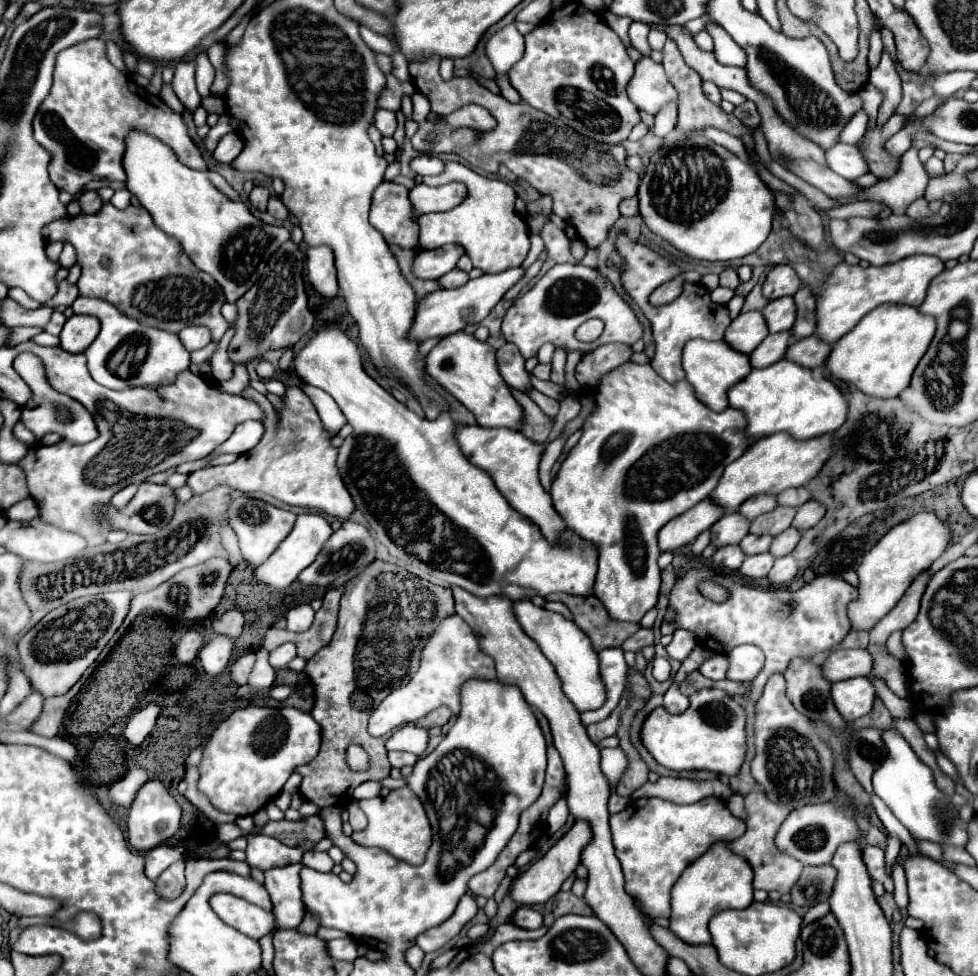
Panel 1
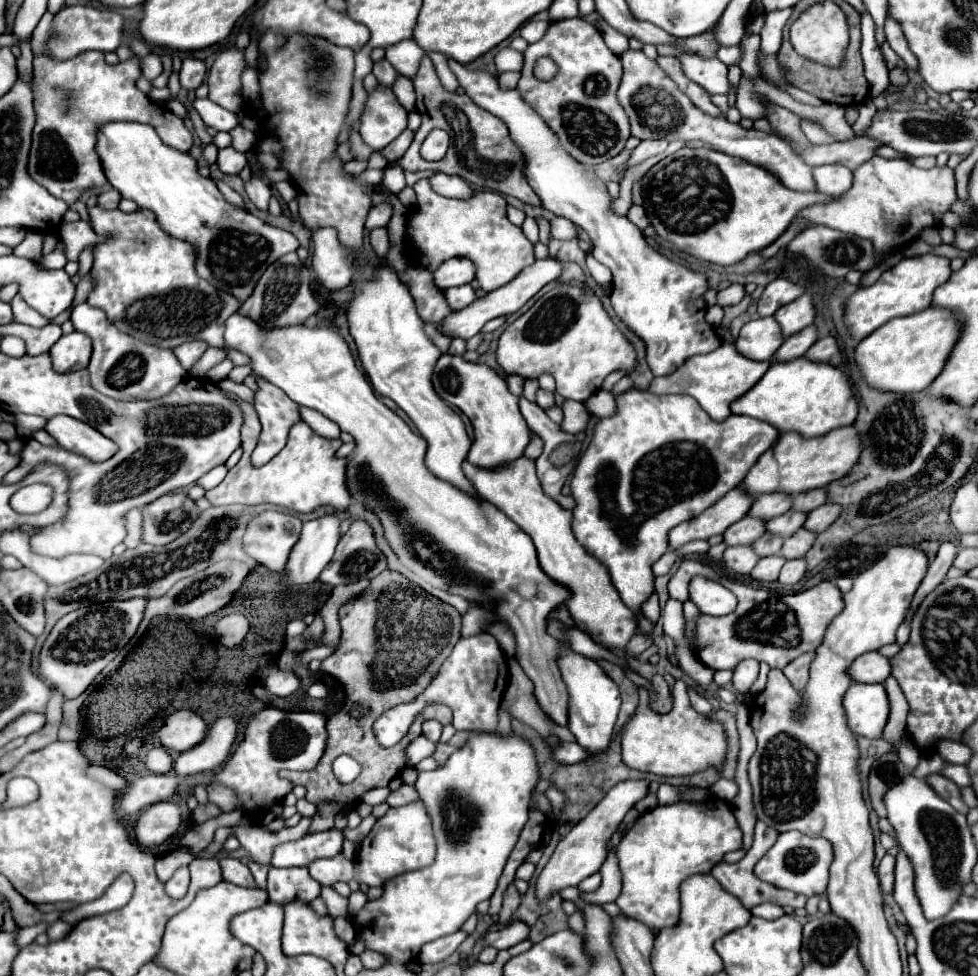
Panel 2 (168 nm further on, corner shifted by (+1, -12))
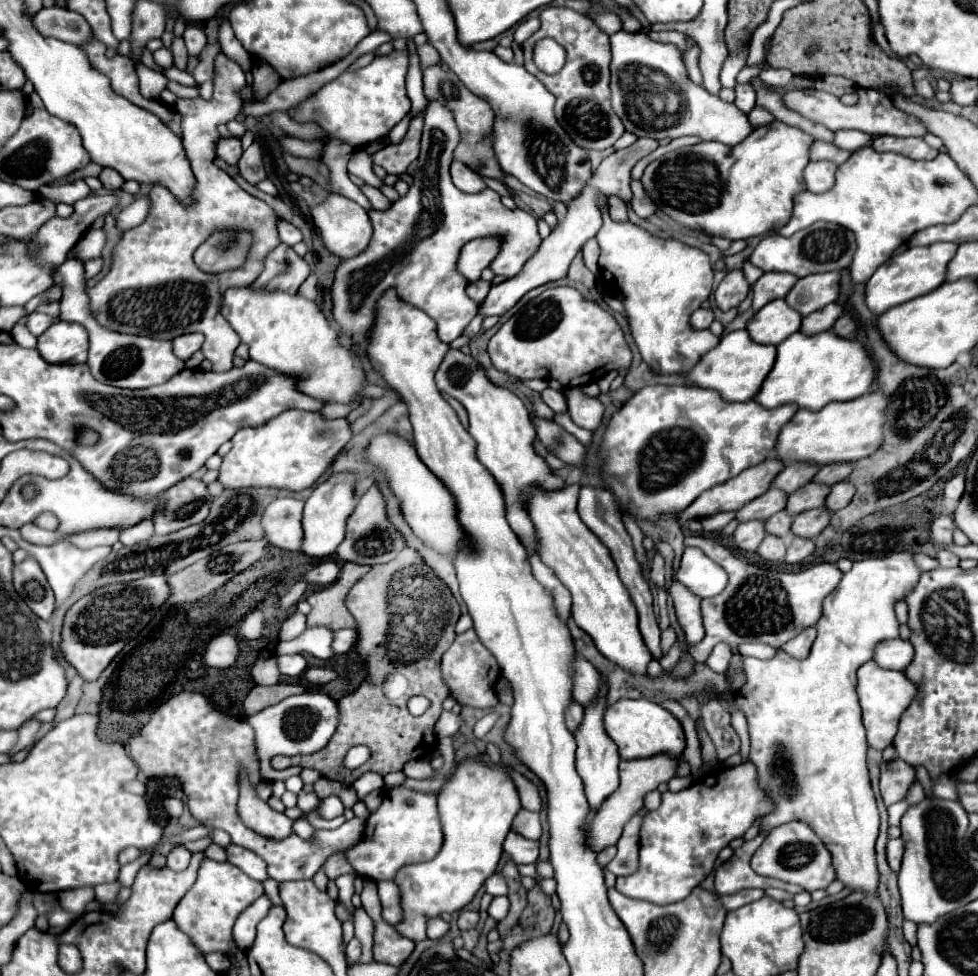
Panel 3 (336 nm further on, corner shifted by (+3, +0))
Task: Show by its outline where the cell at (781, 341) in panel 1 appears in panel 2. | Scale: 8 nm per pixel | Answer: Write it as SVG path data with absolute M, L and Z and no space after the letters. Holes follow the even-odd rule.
M810 325L810 327L802 329L802 331L798 331L796 335L788 337L788 339L780 345L780 349L772 355L770 361L786 363L786 361L798 359L798 357L802 357L802 355L810 349L810 345L812 345L816 339L818 339L818 329L816 329L816 325Z

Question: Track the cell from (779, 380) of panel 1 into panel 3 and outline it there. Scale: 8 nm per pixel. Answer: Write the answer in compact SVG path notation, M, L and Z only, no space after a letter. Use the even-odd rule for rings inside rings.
M798 331L778 345L776 363L754 401L764 407L796 403L798 407L818 411L832 401L850 401L864 395L872 387L874 375L876 365L858 341L838 337L834 331L820 331L816 335Z

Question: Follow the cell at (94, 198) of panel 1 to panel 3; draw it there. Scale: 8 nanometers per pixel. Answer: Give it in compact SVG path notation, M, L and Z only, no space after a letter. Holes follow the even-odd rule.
M104 167L102 173L98 175L98 179L100 179L102 185L104 185L106 189L110 189L110 191L118 191L118 189L124 185L124 179L122 179L114 169L110 169L110 167Z

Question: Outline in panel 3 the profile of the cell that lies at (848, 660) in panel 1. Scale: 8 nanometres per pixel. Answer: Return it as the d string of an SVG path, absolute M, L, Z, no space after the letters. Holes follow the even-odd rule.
M904 639L882 641L882 645L878 645L874 653L874 661L878 661L878 665L896 671L904 671L912 659L914 659L914 647L910 645L910 641Z

